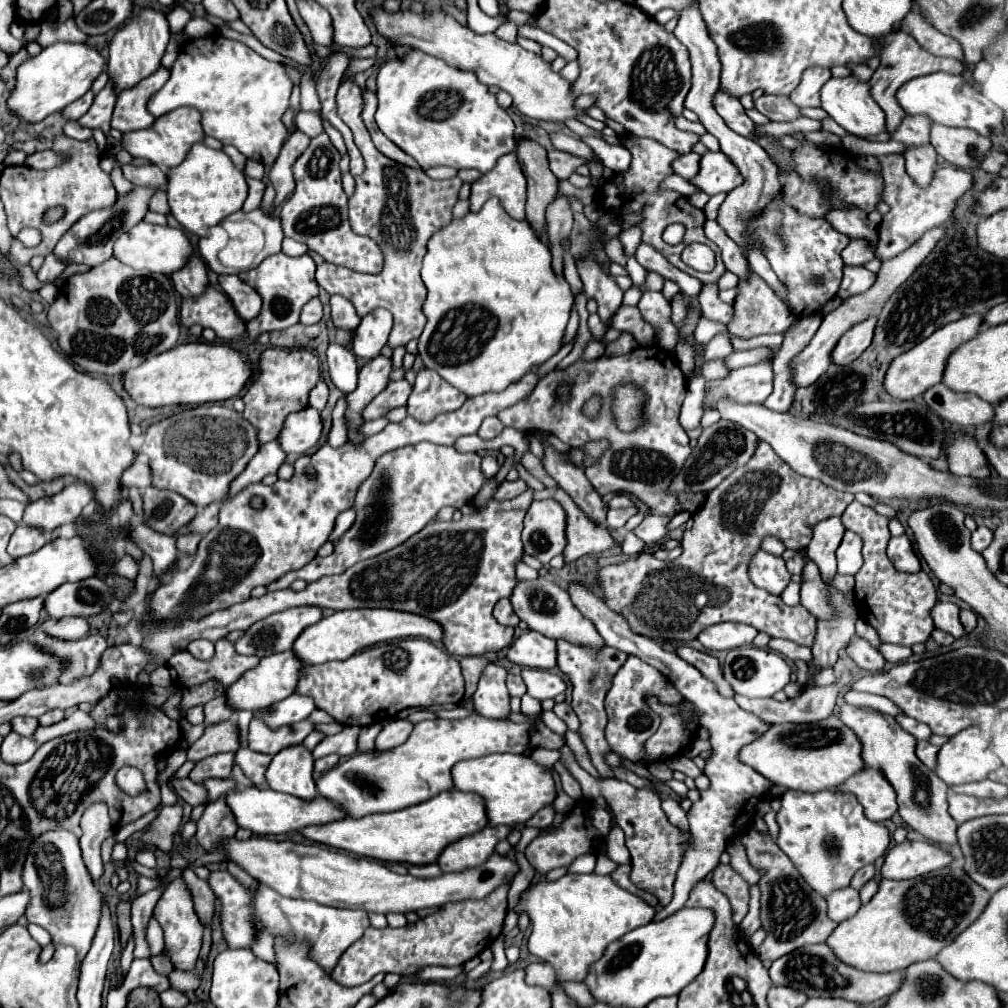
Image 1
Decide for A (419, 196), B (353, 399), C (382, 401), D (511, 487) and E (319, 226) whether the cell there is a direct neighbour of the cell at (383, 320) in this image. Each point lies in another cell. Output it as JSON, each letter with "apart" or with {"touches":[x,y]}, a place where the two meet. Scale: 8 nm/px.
{"A":{"touches":[389,315]},"B":{"touches":[371,358]},"C":"apart","D":"apart","E":"apart"}

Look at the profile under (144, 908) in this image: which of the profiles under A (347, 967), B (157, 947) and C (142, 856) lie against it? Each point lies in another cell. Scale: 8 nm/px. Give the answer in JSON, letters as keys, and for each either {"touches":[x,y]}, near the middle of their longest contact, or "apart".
{"A":"apart","B":{"touches":[145,937]},"C":"apart"}

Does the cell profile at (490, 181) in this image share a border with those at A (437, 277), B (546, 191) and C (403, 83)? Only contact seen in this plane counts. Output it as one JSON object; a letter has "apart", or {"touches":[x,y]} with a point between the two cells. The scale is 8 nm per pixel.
{"A":{"touches":[501,207]},"B":{"touches":[525,183]},"C":{"touches":[496,162]}}

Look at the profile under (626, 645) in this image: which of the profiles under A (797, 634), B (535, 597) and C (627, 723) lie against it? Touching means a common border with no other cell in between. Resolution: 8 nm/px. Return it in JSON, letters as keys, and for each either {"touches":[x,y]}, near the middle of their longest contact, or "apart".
{"A":{"touches":[627,622]},"B":{"touches":[587,617]},"C":{"touches":[661,673]}}

